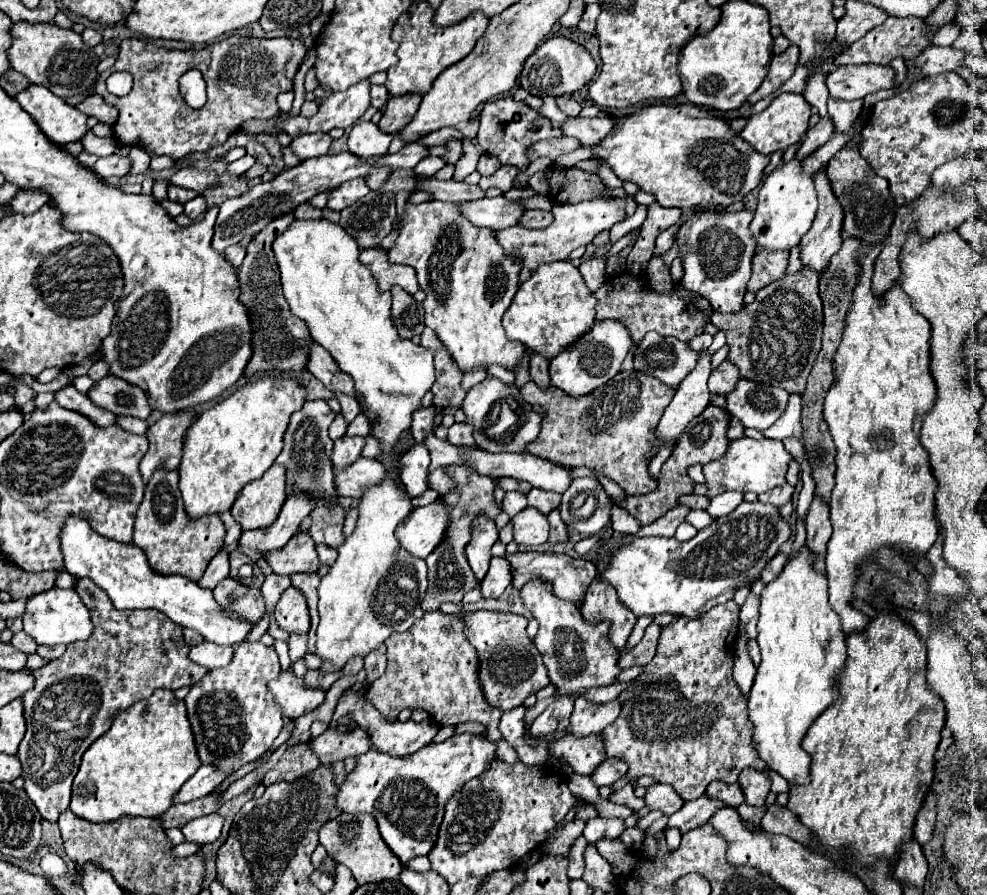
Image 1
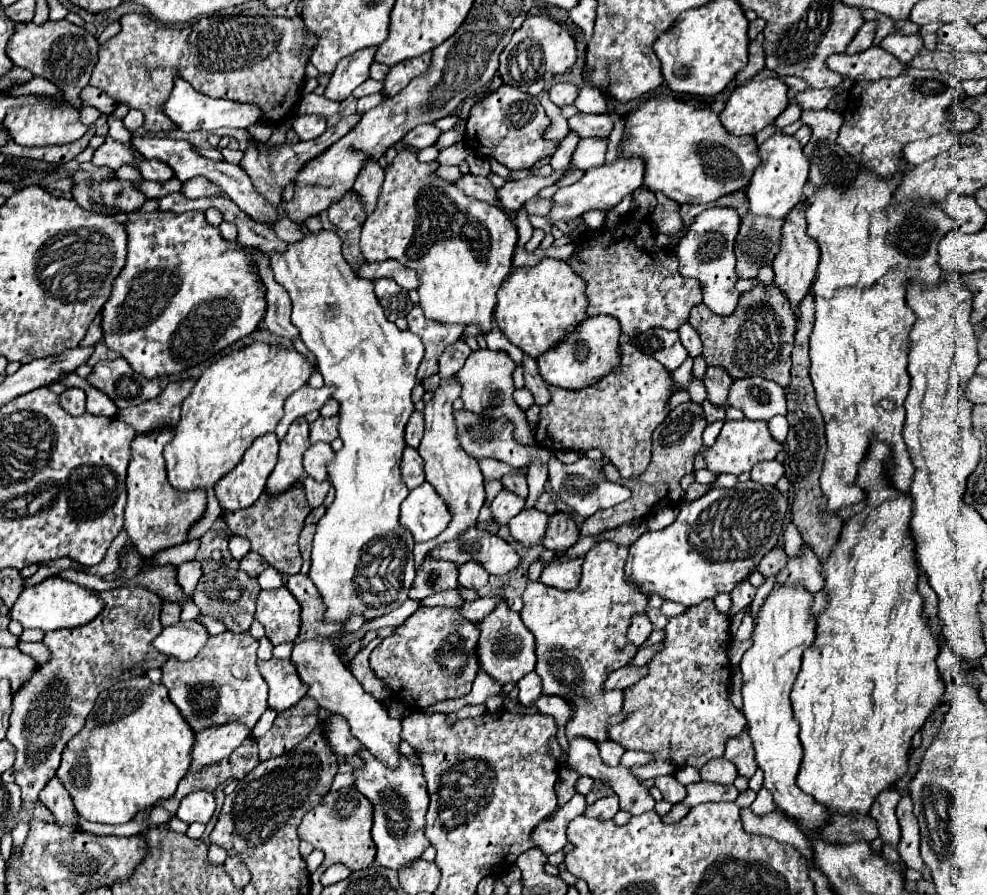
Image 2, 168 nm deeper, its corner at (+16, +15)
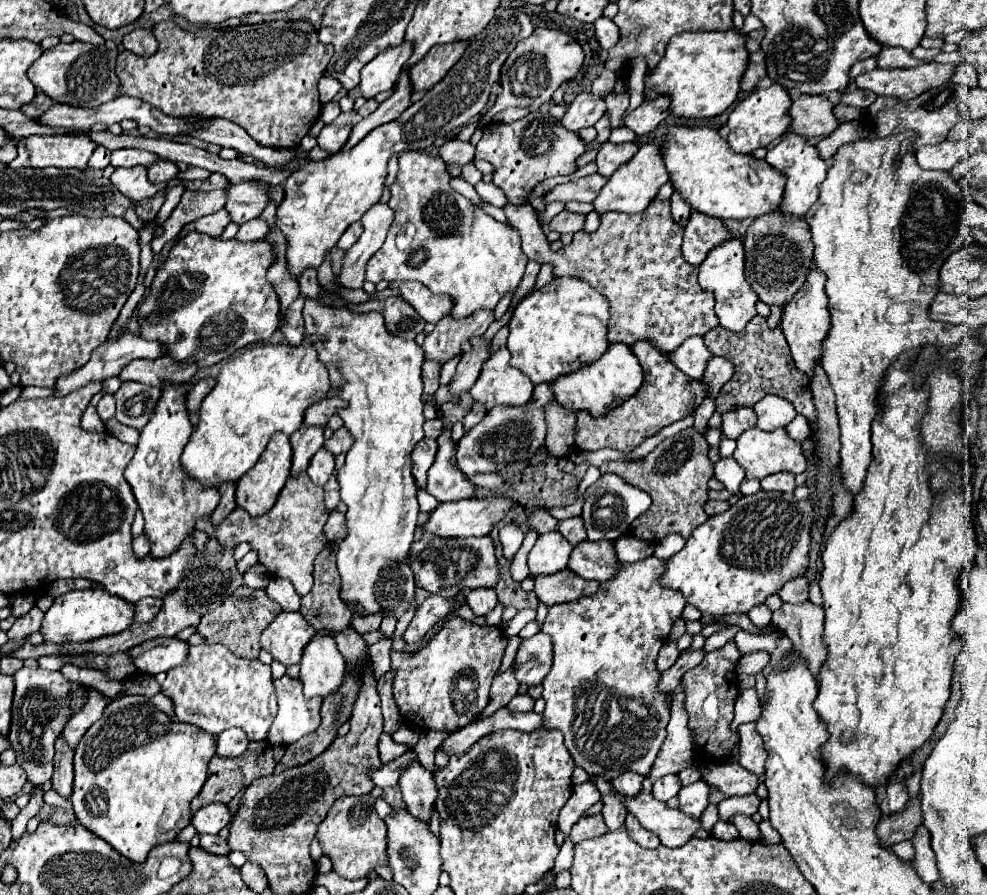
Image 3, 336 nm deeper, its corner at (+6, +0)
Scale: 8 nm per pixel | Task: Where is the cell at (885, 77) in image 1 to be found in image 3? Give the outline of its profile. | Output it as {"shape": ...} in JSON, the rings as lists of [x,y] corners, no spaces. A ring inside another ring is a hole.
{"shape":[[[920,64],[916,68],[875,68],[862,76],[856,76],[856,86],[870,90],[876,95],[898,96],[900,100],[910,100],[920,96],[930,88],[938,88],[948,82],[954,74],[954,66],[942,64]]]}

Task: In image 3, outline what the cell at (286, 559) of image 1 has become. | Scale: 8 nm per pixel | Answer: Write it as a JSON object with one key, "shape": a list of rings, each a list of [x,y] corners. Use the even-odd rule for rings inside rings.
{"shape":[[[304,472],[302,476],[288,478],[276,504],[264,516],[250,518],[242,508],[236,508],[220,526],[212,526],[210,518],[204,518],[198,520],[196,528],[210,532],[210,536],[218,538],[224,548],[234,548],[240,542],[248,542],[252,550],[258,552],[260,564],[264,564],[272,576],[290,580],[296,592],[300,596],[306,596],[312,588],[314,558],[326,544],[322,536],[322,528],[326,520],[328,520],[328,510],[324,506],[322,488],[316,486],[310,480],[310,476]]]}

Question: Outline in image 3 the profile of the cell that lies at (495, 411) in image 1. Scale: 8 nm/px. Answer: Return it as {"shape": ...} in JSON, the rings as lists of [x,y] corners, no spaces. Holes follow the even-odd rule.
{"shape":[[[508,348],[498,350],[482,366],[482,372],[472,386],[470,394],[474,400],[484,404],[486,412],[494,406],[522,406],[532,398],[534,384],[518,368],[510,366]]]}

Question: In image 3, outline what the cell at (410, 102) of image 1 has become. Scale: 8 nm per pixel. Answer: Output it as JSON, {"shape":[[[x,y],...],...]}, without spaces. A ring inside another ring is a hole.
{"shape":[[[468,42],[434,46],[424,56],[424,60],[420,60],[416,66],[410,68],[410,84],[414,92],[426,92],[434,84],[438,84],[448,74],[448,70],[460,60],[466,46]]]}

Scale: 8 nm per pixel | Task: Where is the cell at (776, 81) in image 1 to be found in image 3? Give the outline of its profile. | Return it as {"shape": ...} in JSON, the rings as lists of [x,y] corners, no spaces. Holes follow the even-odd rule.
{"shape":[[[758,50],[754,54],[750,54],[750,60],[748,60],[748,70],[740,82],[740,88],[744,92],[752,92],[758,84],[760,78],[766,76],[766,62],[764,62],[764,52]]]}

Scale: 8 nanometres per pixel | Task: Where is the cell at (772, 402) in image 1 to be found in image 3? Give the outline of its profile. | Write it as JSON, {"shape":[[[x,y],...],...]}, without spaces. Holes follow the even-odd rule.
{"shape":[[[768,394],[760,402],[756,402],[754,412],[758,416],[756,426],[760,430],[786,428],[790,424],[790,420],[794,420],[794,416],[796,416],[794,406],[788,400],[774,396],[774,394]]]}

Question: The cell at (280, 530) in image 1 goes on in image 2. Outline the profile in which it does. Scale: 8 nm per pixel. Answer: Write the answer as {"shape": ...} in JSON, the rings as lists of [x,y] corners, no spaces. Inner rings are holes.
{"shape":[[[298,417],[290,425],[284,439],[280,441],[278,463],[272,471],[272,475],[268,477],[268,491],[272,495],[290,489],[298,479],[302,479],[306,475],[304,467],[302,467],[302,457],[304,457],[304,451],[308,449],[308,445],[310,445],[308,423],[304,417]]]}

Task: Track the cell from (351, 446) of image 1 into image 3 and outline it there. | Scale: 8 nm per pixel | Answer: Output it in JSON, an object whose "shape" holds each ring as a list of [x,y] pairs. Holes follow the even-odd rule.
{"shape":[[[346,428],[336,430],[336,432],[332,434],[332,438],[324,442],[324,448],[326,448],[328,452],[332,452],[334,456],[336,456],[336,454],[342,454],[342,452],[348,452],[350,446],[352,446],[352,438],[350,438],[350,432],[348,432]]]}

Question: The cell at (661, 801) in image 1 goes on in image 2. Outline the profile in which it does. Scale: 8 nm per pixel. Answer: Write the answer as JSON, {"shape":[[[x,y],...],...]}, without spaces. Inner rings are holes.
{"shape":[[[666,775],[666,777],[656,777],[656,787],[662,791],[664,799],[672,805],[682,803],[686,797],[686,785],[678,783],[674,775]]]}

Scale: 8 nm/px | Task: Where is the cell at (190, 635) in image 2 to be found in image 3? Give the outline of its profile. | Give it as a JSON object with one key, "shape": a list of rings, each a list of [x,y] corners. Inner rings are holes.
{"shape":[[[154,638],[130,648],[134,664],[144,674],[168,672],[174,666],[186,662],[190,644],[180,638]]]}

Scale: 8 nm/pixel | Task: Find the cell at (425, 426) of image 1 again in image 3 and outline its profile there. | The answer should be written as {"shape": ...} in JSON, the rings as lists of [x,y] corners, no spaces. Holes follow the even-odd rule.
{"shape":[[[422,438],[416,444],[416,448],[412,452],[412,460],[414,460],[412,474],[414,474],[418,486],[426,486],[426,472],[430,470],[432,462],[434,462],[436,450],[438,450],[438,444],[434,438]]]}

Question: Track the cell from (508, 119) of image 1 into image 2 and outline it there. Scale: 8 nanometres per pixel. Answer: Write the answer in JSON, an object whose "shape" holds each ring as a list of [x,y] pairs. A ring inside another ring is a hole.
{"shape":[[[504,85],[480,103],[476,103],[476,107],[472,107],[470,119],[466,123],[466,143],[480,155],[494,157],[510,171],[528,169],[534,163],[552,157],[558,149],[556,143],[544,139],[544,133],[550,123],[550,117],[546,115],[544,107],[536,97],[528,95],[526,91],[520,91],[518,87]]]}

